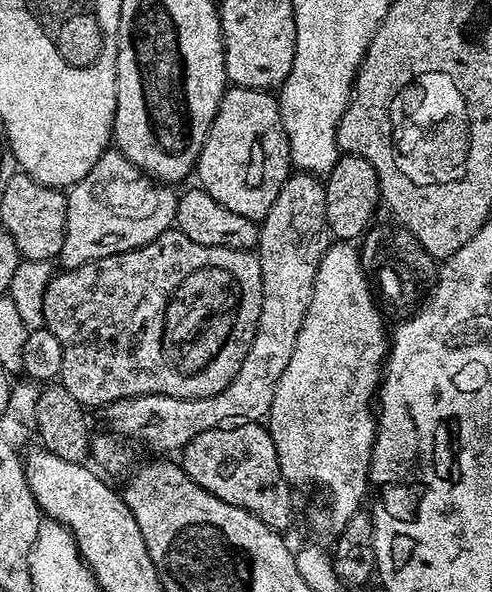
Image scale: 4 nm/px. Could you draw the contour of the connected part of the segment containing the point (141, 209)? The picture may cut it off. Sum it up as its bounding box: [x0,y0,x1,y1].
[57,149,179,269]

